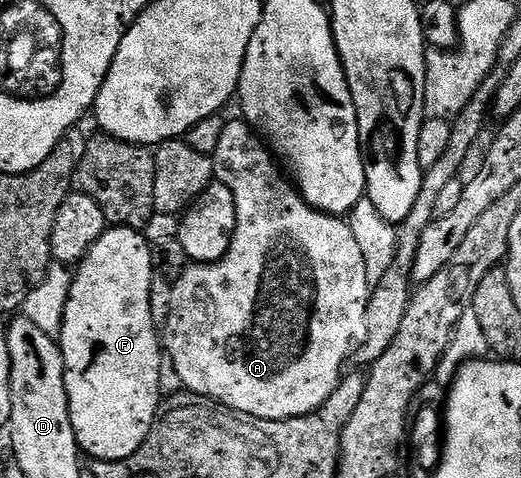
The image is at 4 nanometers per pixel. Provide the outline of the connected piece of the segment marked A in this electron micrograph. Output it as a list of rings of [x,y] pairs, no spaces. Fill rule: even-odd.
[[[226,121],[223,137],[219,140],[219,148],[215,148],[211,157],[216,181],[231,188],[231,196],[235,196],[235,212],[237,213],[235,236],[231,240],[231,248],[218,262],[190,264],[186,266],[181,277],[173,282],[171,316],[163,328],[163,346],[167,351],[168,361],[172,362],[175,372],[179,372],[179,380],[186,391],[189,389],[191,393],[201,397],[198,399],[212,400],[242,416],[259,418],[263,422],[282,422],[288,418],[312,414],[320,410],[323,403],[331,396],[331,392],[337,387],[338,382],[341,381],[343,377],[341,365],[350,361],[355,343],[365,333],[364,316],[367,314],[371,283],[367,276],[367,268],[363,264],[363,255],[355,242],[355,236],[352,235],[348,221],[344,217],[325,214],[321,210],[316,210],[314,206],[308,206],[301,197],[300,190],[283,173],[278,159],[270,153],[266,143],[248,122]],[[336,258],[349,258],[349,266],[353,269],[354,298],[327,298],[325,296],[323,270],[327,269]]]

